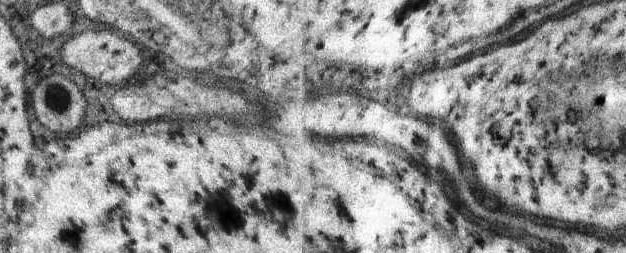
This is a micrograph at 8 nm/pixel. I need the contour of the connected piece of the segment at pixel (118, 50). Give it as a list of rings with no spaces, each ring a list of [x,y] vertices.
[[[85,30],[81,34],[75,34],[75,36],[67,38],[67,42],[61,46],[59,54],[61,54],[63,62],[67,66],[71,66],[73,70],[79,70],[89,78],[95,78],[95,80],[111,84],[111,86],[119,86],[121,82],[135,76],[143,62],[141,52],[135,44],[131,44],[129,40],[123,40],[107,30]]]

